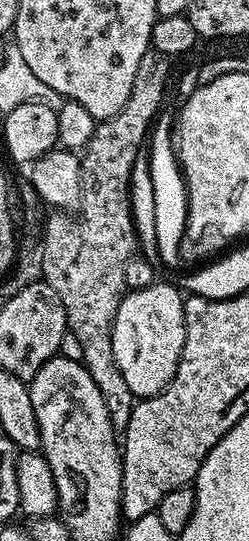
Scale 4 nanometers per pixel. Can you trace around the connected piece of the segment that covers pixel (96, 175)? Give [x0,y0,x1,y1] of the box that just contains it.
[43,49,170,433]

